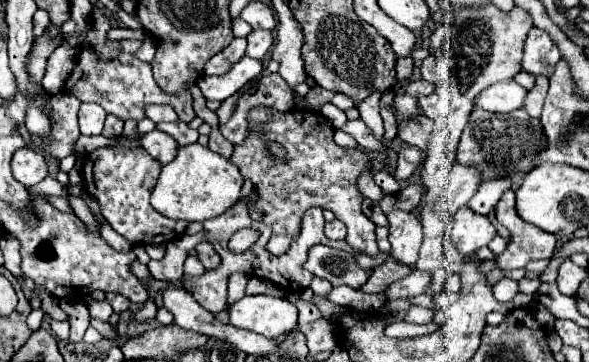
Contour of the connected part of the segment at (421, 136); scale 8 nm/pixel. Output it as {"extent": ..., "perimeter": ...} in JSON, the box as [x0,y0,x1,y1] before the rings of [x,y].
{"extent":[398,116,434,152],"perimeter":[[[418,116],[418,118],[412,118],[408,122],[402,122],[402,126],[398,128],[398,134],[404,142],[408,142],[412,146],[418,146],[420,150],[426,152],[432,128],[434,128],[434,124],[432,124],[430,118]]]}

